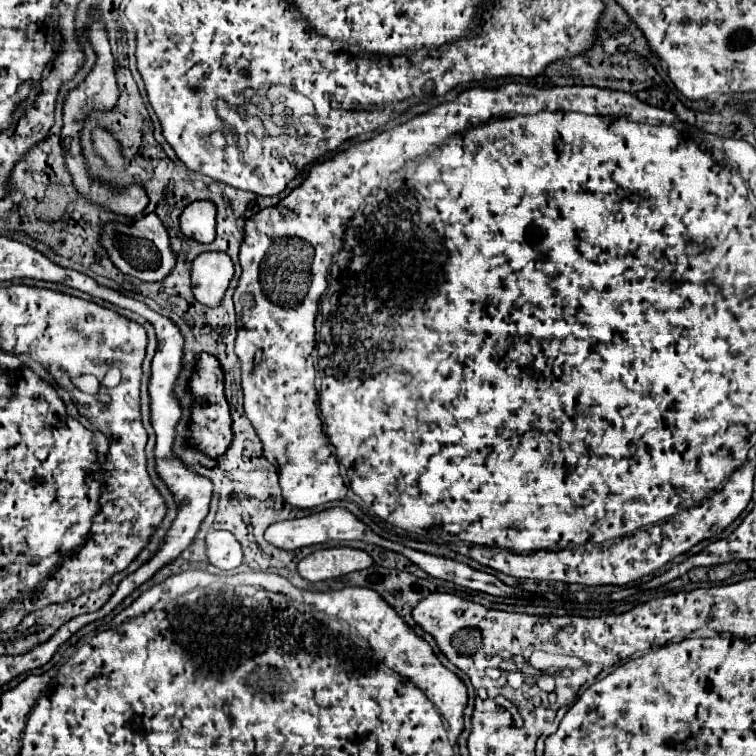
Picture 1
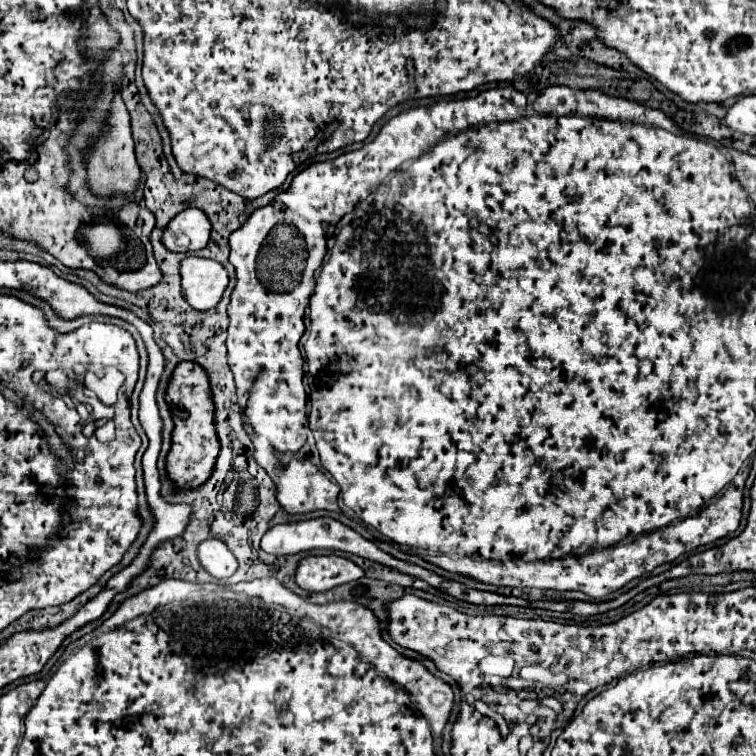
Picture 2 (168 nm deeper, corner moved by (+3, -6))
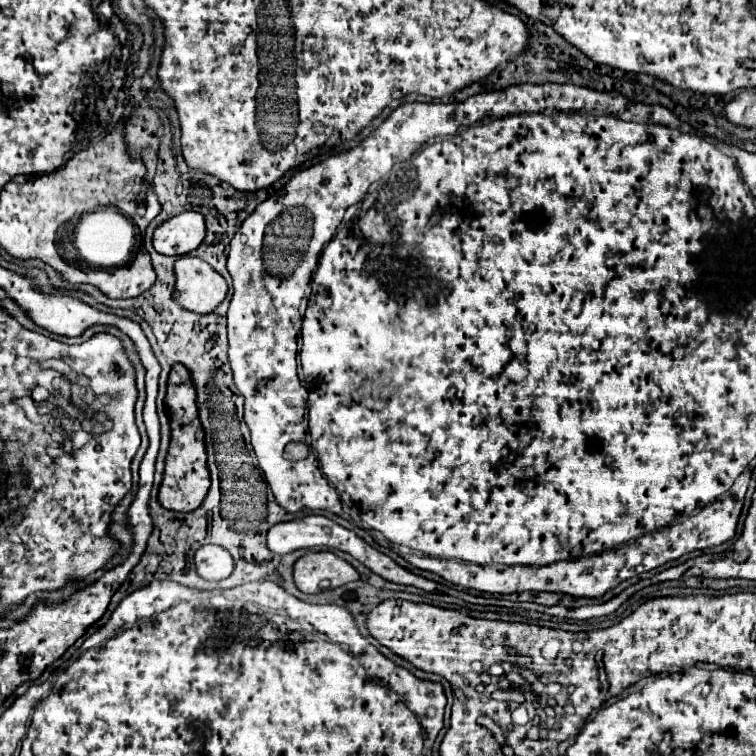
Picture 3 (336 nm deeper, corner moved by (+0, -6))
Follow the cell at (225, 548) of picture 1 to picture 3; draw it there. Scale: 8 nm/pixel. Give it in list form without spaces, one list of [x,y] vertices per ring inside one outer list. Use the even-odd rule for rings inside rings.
[[[216,544],[200,546],[194,560],[198,574],[204,580],[224,580],[234,572],[234,558],[228,550]]]

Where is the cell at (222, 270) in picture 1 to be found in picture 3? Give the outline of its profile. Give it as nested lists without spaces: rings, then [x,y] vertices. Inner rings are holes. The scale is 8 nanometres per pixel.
[[[182,256],[174,264],[176,290],[174,300],[192,312],[208,314],[212,312],[228,292],[224,276],[216,274],[208,262],[192,256]]]

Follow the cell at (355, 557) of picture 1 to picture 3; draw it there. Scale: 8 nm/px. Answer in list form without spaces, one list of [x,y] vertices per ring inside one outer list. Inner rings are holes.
[[[310,552],[294,564],[294,582],[306,594],[320,592],[322,580],[328,580],[330,588],[338,588],[358,578],[358,570],[332,552]]]

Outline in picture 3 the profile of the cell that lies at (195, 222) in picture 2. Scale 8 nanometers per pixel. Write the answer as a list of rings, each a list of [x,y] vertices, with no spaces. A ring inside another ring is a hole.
[[[182,212],[154,232],[154,248],[166,256],[184,256],[196,250],[206,238],[206,222],[200,212]]]

